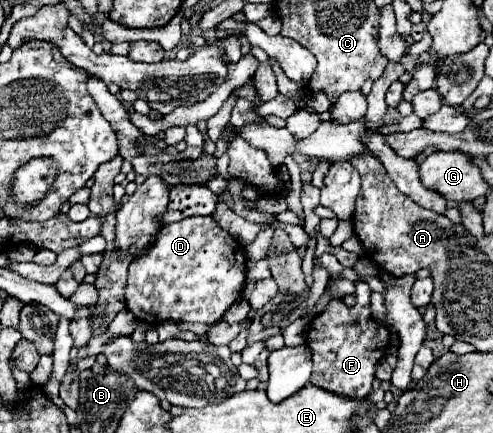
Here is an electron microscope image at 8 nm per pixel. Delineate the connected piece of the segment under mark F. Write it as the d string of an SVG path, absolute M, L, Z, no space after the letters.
M358 279L354 285L356 305L348 307L342 299L332 299L310 323L306 339L314 361L310 383L344 397L366 397L372 391L374 369L390 347L390 331L388 327L376 323L370 313L370 285L362 279Z

